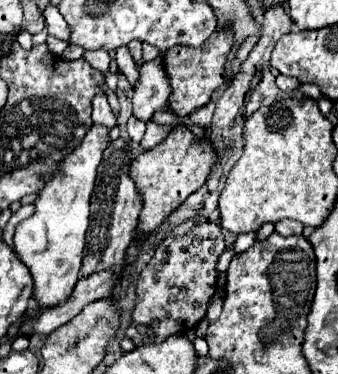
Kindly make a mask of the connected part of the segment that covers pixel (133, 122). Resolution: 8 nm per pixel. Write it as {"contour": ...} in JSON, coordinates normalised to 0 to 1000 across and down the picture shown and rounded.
{"contour":[[[385,310],[385,321],[379,321],[379,364],[385,364],[385,374],[408,385],[420,374],[420,364],[426,364],[426,348],[432,348],[432,326],[414,326],[396,310]]]}

